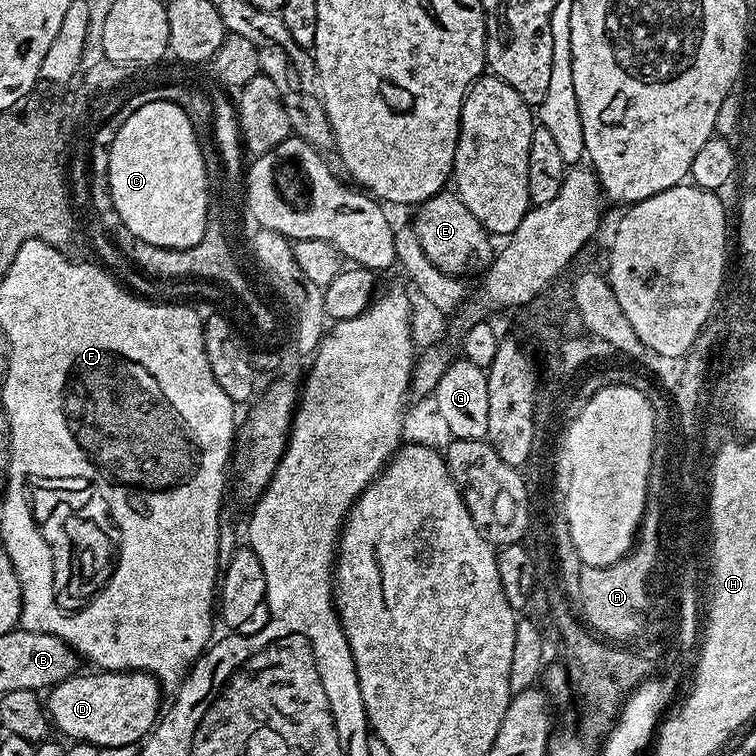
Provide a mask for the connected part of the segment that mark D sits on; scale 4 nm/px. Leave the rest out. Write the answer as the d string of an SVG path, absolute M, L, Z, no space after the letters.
M151 672L93 673L93 676L70 676L47 693L46 707L55 731L65 732L69 741L96 744L99 749L139 745L156 727L162 712L159 680Z

